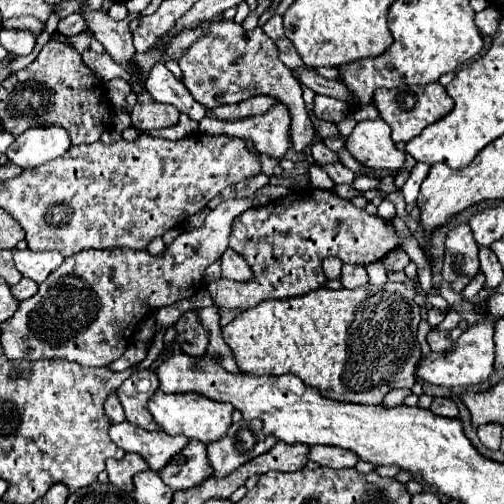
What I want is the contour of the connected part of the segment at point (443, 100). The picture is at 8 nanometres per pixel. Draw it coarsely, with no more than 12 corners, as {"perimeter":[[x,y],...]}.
{"perimeter":[[439,82],[377,88],[393,142],[409,142],[453,110]]}

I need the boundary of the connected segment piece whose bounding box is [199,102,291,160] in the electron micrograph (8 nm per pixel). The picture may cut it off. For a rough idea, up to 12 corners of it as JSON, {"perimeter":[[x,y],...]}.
{"perimeter":[[281,102],[265,114],[225,122],[206,116],[204,134],[225,132],[281,160],[291,144],[291,114]]}

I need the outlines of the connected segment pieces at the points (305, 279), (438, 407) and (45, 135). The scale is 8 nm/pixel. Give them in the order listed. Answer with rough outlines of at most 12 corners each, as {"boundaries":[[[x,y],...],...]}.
{"boundaries":[[[305,186],[233,220],[253,276],[209,282],[219,312],[327,284],[323,258],[367,266],[391,220]],[[445,396],[433,398],[429,408],[439,416],[457,416],[457,404]],[[59,126],[31,128],[7,148],[21,168],[63,156],[71,140]]]}

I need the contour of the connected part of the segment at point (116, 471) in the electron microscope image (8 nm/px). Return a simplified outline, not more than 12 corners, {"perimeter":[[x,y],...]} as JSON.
{"perimeter":[[139,454],[107,460],[109,482],[133,492],[133,476],[149,466]]}

